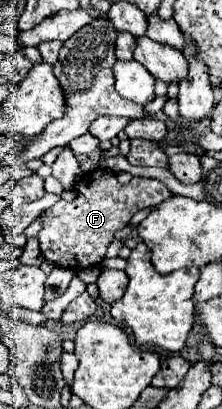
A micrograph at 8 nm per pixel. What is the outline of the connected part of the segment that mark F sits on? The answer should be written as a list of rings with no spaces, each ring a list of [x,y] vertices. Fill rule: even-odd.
[[[96,169],[82,175],[76,181],[74,191],[74,201],[58,201],[44,211],[44,227],[38,233],[42,255],[50,263],[72,271],[100,265],[108,245],[114,241],[114,235],[130,223],[136,211],[144,207],[154,207],[172,195],[160,181],[154,179],[134,177],[128,185],[120,185],[110,169]]]

